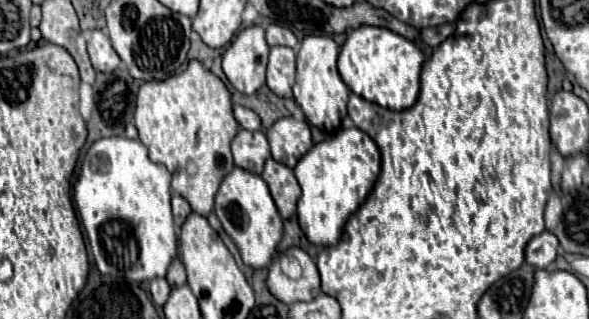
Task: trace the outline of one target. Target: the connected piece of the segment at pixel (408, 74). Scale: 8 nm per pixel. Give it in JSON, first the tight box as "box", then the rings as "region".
{"box":[338,25,424,111],"region":[[[360,25],[348,31],[348,39],[338,55],[338,73],[352,93],[380,107],[402,111],[414,105],[420,91],[420,69],[424,63],[422,51],[406,37],[386,29]]]}

